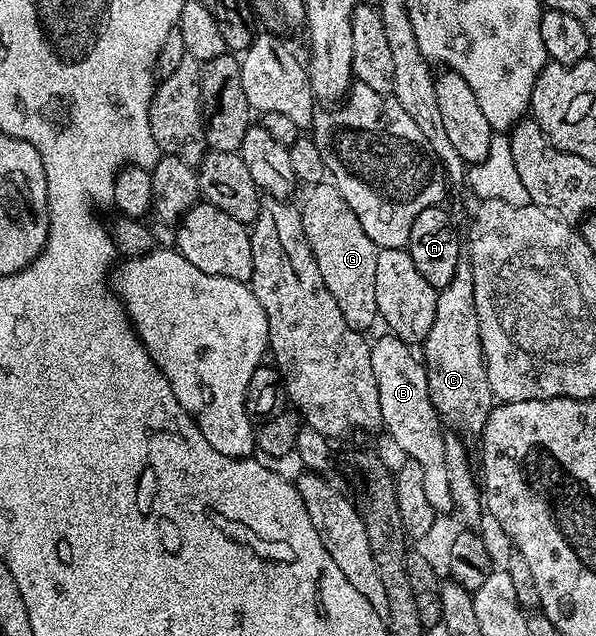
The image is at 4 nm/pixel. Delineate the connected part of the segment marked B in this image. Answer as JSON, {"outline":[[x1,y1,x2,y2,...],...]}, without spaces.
{"outline":[[386,335,372,342,369,354,375,371,375,383,379,383,379,407,384,432,393,436,393,441,405,452,410,461,423,467,423,488,427,500,438,515,454,512,451,495,451,475,447,467,445,450,446,434,441,433,443,421,432,405,429,380,425,374,422,358,399,338]]}

